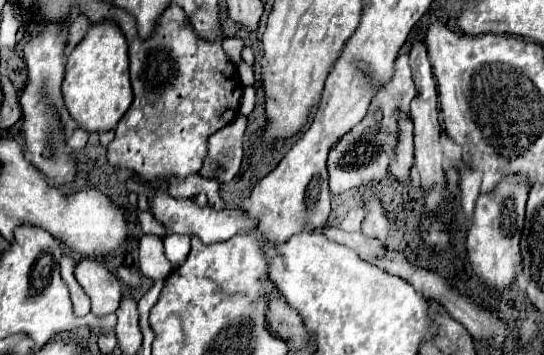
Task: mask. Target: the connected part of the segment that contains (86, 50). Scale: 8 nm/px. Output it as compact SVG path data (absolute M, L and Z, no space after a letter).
M102 20L90 26L84 40L72 50L66 64L62 94L72 120L88 132L112 130L132 104L128 78L128 42L116 22Z

